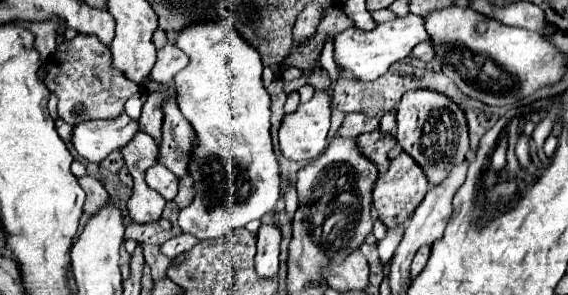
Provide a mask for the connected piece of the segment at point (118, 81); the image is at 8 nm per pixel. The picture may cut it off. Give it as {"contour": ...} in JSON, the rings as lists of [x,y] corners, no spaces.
{"contour":[[[78,33],[70,41],[62,41],[54,55],[46,61],[44,83],[58,97],[58,115],[76,125],[86,119],[114,119],[124,113],[124,103],[140,91],[140,85],[126,79],[122,71],[112,67],[112,53],[108,45],[94,35]]]}

